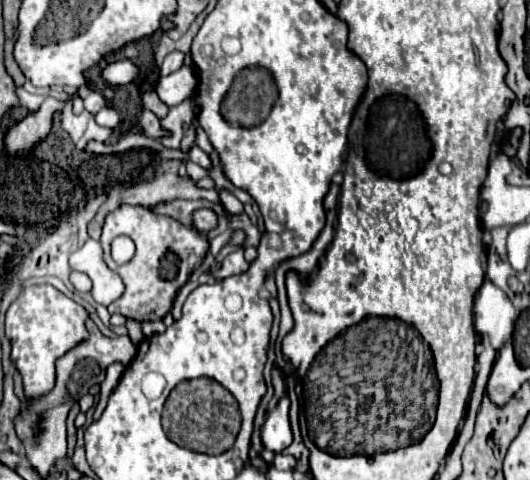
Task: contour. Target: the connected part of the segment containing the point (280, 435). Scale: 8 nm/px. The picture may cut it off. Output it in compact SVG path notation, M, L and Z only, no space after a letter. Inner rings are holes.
M284 396L278 401L276 409L266 417L266 423L262 425L262 443L266 449L274 453L280 453L292 441L288 411L290 411L290 401Z

